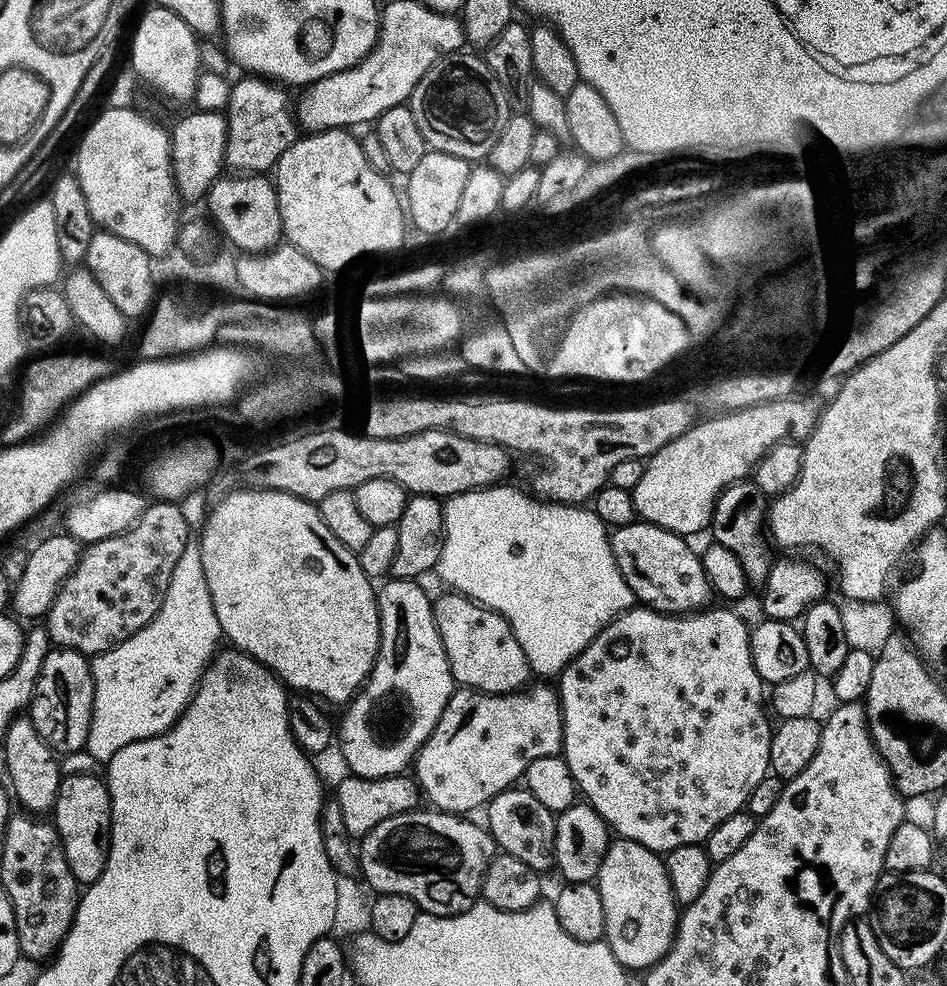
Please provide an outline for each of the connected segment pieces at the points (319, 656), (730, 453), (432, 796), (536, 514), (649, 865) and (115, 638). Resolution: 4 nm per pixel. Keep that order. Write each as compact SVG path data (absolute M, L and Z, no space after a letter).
M243 486L219 497L221 500L212 508L212 513L204 520L204 529L200 532L198 547L202 554L202 570L206 570L206 586L210 586L210 598L214 602L214 614L218 614L218 626L223 639L228 640L237 652L245 652L252 656L262 666L279 678L289 689L300 694L319 698L325 705L347 705L355 698L360 687L368 681L368 675L376 661L380 649L380 609L378 607L378 592L373 581L368 579L362 570L357 553L351 552L334 533L322 522L319 507L311 500L303 500L289 492L279 492L269 488L245 488Z
M777 398L765 400L759 404L749 404L746 408L737 408L723 414L712 414L701 422L693 423L679 436L674 438L662 450L649 456L642 478L638 478L638 486L632 488L632 501L636 507L636 515L641 521L657 524L674 534L692 538L695 532L709 527L712 522L712 511L716 499L734 482L745 479L755 469L756 463L768 453L775 444L787 441L789 438L804 438L816 426L818 408L806 400L793 398Z
M536 682L531 686L525 687L519 692L505 692L497 694L495 692L475 692L472 688L463 686L457 687L452 693L452 697L446 702L446 710L442 710L442 718L438 718L438 726L430 734L427 742L421 746L420 753L416 755L414 761L414 779L420 786L423 799L428 800L433 809L441 812L451 812L453 814L472 814L475 808L483 809L489 800L493 800L498 793L504 792L507 788L513 787L523 777L524 771L534 762L534 758L546 758L547 756L561 755L564 747L564 719L560 709L560 698L555 687L547 688L547 683Z
M493 486L490 488L478 488L474 492L463 492L462 494L458 494L457 496L449 496L447 499L443 501L444 505L444 545L442 546L442 554L440 555L440 561L437 562L436 567L434 569L435 575L440 575L442 579L445 580L447 587L451 589L453 592L460 592L464 596L470 597L472 600L477 600L478 603L486 605L488 608L493 608L498 615L502 618L506 618L508 620L508 625L510 626L510 630L514 634L514 638L518 638L518 646L522 646L522 650L526 654L526 658L528 659L528 667L531 669L533 673L536 672L537 677L540 678L548 678L544 676L552 676L552 678L559 677L560 673L564 671L564 667L578 654L582 654L582 650L586 650L586 646L590 646L590 642L592 639L603 630L603 628L610 623L611 620L615 618L615 616L621 616L622 613L626 611L626 609L633 607L634 597L632 591L630 590L630 586L626 586L626 578L622 578L622 570L618 570L618 562L614 562L614 554L612 553L612 542L610 539L609 529L601 522L595 514L595 511L591 507L588 506L577 506L575 504L553 504L551 502L545 502L535 495L529 494L527 491L519 492L516 488L504 488L505 486Z
M616 838L600 867L598 887L606 909L604 940L625 970L647 970L659 964L676 936L678 905L670 886L665 861L633 840Z
M149 503L122 534L102 538L81 551L80 561L62 582L46 617L48 636L58 648L69 648L86 657L126 642L158 614L166 586L182 550L189 547L188 520L179 503Z

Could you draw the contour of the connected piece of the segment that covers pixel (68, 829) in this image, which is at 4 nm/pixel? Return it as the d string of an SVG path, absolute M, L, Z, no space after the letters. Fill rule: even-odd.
M88 772L65 775L56 796L54 823L60 835L62 850L66 854L66 862L70 866L70 874L74 874L77 884L81 886L93 884L108 861L112 803L107 783Z

